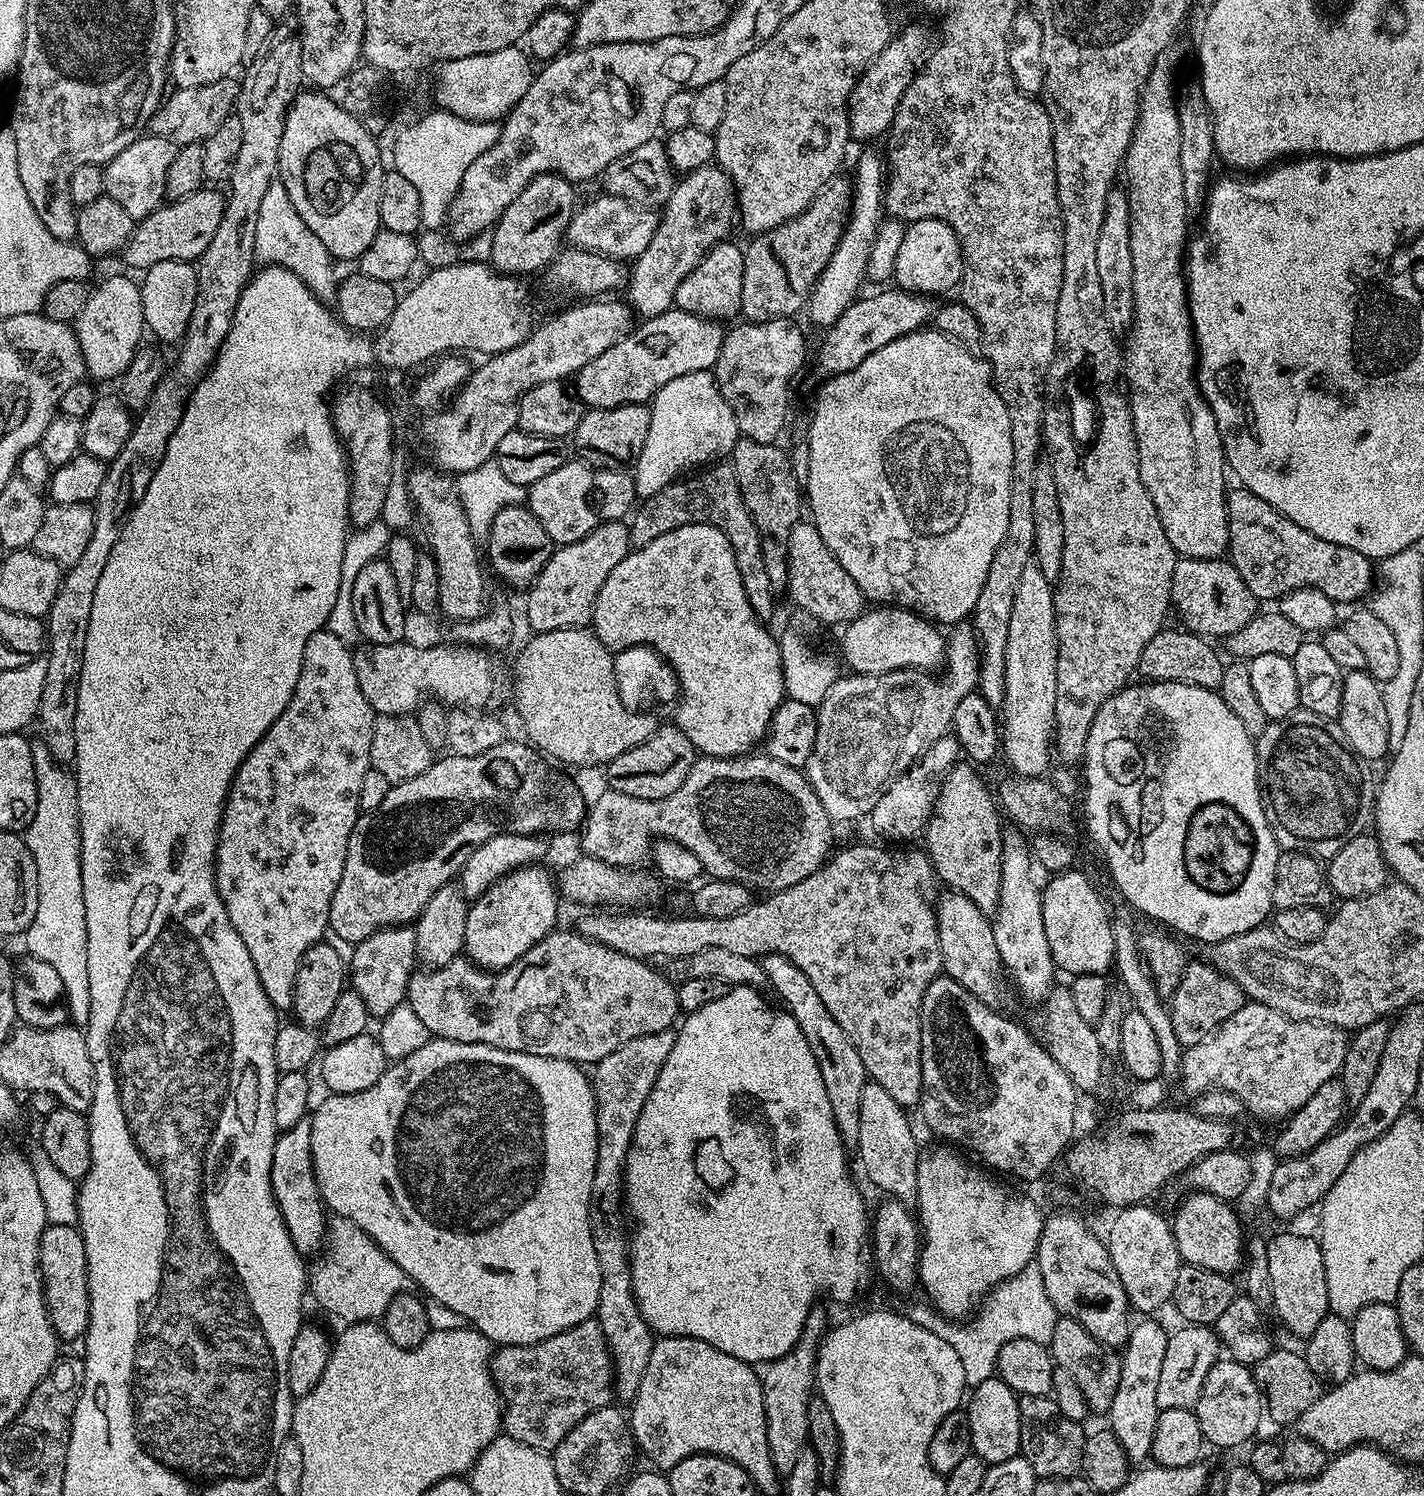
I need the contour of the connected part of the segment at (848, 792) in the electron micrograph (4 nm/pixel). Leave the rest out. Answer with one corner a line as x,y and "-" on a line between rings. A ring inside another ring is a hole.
961,622
947,633
946,641
946,667
937,680
935,675
917,668
894,669
872,675
841,675
818,705
816,741
806,765
806,775
833,822
867,817
887,788
911,768
934,742
950,732
958,702
962,702
966,694
977,691
980,683
980,646
975,628
971,623

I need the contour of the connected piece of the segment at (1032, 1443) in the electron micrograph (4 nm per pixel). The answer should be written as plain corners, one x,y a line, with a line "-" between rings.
1022,1396
1020,1401
1020,1455
1041,1480
1075,1476
1081,1471
1085,1425
1079,1420
1066,1418
1058,1410
1058,1402
1051,1396

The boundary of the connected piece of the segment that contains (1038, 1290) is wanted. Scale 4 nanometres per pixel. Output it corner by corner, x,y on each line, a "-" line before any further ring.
1033,1271
1032,1276
1028,1275
1012,1276
997,1284
988,1293
983,1307
975,1313
971,1321
973,1324
965,1330
964,1336
968,1341
962,1344
962,1348
969,1357
973,1356
973,1360
967,1361
964,1370
965,1385
975,1386
993,1379
998,1350
1014,1338
1030,1338
1039,1344
1051,1345
1058,1313
1050,1302
1050,1294
1046,1294
1046,1286
1042,1286
1042,1274

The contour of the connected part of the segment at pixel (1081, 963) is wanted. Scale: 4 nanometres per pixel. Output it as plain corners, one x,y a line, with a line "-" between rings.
1077,870
1057,872
1052,880
1042,888
1042,926
1046,926
1046,942
1050,942
1050,954
1061,973
1068,972
1069,977
1082,974
1105,975
1113,967
1114,930
1113,917
1108,916
1108,908
1102,897
1096,893
1096,888

